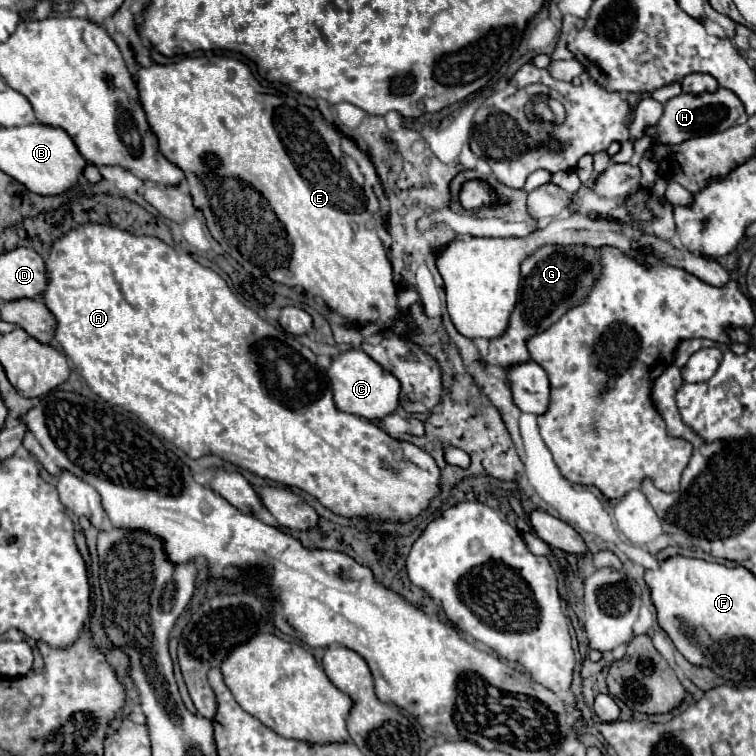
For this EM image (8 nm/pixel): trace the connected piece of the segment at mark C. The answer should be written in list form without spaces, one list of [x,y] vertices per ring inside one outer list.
[[[352,348],[338,354],[328,368],[328,376],[332,380],[334,402],[342,412],[356,414],[368,420],[380,420],[392,414],[398,406],[398,392],[400,392],[398,378],[392,376],[388,370],[384,370],[376,360],[372,360],[360,348]]]

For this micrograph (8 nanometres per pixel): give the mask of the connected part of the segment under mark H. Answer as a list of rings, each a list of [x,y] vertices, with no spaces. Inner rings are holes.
[[[720,88],[714,94],[696,94],[696,96],[682,92],[680,96],[674,96],[664,104],[664,114],[654,124],[654,136],[646,134],[642,140],[638,140],[634,144],[634,152],[640,156],[654,144],[676,146],[676,144],[682,144],[684,140],[690,140],[696,136],[724,132],[736,124],[736,120],[742,112],[744,112],[744,106],[742,106],[740,98],[726,88]]]

